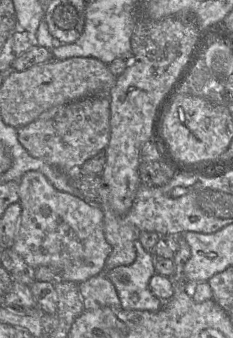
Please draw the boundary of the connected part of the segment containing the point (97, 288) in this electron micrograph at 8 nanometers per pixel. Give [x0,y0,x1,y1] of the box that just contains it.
[78,274,123,310]

